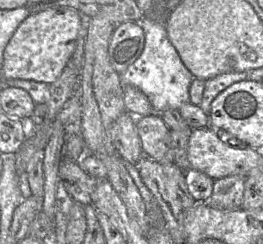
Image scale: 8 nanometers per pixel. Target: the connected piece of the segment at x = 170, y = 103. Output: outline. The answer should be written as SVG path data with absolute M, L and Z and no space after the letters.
M145 17L135 22L144 31L145 45L139 58L120 75L123 85L132 85L143 92L156 114L168 109L180 110L182 105L190 102L189 89L195 77L170 42L164 22Z

